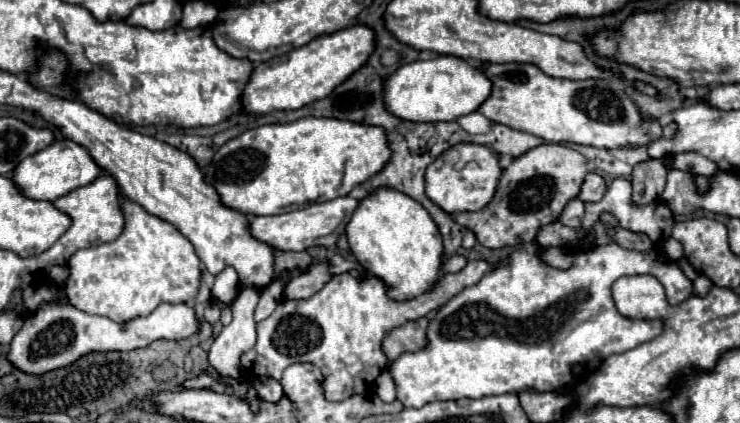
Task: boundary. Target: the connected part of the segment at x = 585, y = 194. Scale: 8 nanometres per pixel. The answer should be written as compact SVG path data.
M589 172L583 180L583 184L581 184L581 192L579 192L577 198L583 200L583 202L599 202L603 198L605 190L607 190L605 180L599 174Z

